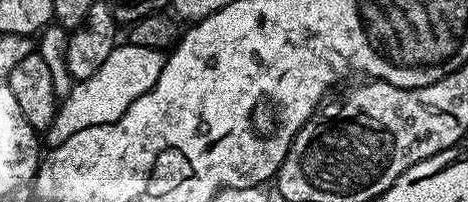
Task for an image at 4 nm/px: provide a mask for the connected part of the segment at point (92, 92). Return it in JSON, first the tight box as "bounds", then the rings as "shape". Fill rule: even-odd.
{"bounds":[44,41,165,149],"shape":[[[129,41],[116,45],[96,74],[89,80],[75,82],[69,94],[61,100],[56,119],[44,131],[45,146],[46,143],[50,149],[62,146],[84,127],[119,121],[132,103],[159,81],[165,58],[159,49],[140,47]]]}

